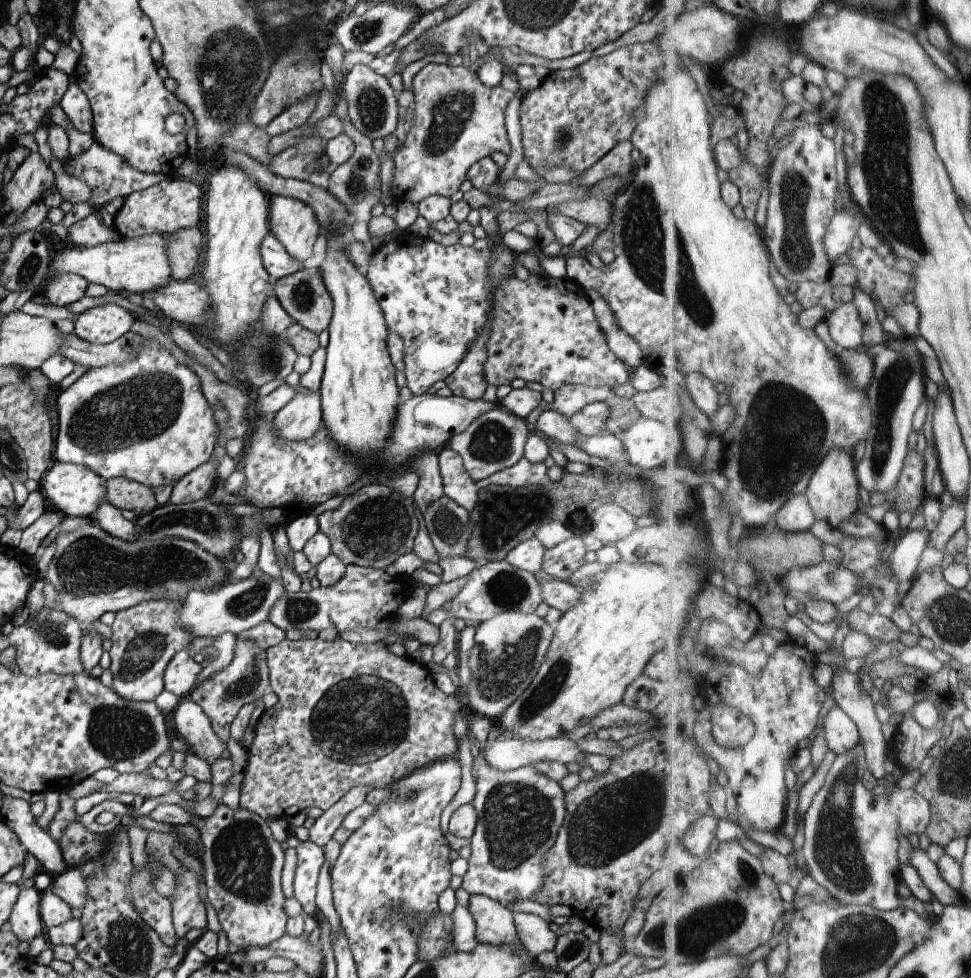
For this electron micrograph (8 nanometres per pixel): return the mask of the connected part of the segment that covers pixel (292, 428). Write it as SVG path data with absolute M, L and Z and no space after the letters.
M319 390L297 393L282 410L273 415L274 428L285 440L309 440L322 426L322 404Z

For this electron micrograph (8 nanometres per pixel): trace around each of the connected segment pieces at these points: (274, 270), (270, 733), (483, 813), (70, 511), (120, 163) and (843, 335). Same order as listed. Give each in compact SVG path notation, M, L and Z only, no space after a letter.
M270 234L264 236L262 242L260 242L260 256L262 264L264 264L264 270L268 272L269 276L273 276L276 279L305 269L304 262L292 258L286 252L286 248L276 240L275 236Z
M316 638L316 640L285 639L266 651L266 659L270 682L269 691L274 692L279 700L275 706L264 711L262 718L256 724L256 736L247 750L248 765L243 772L244 780L242 788L240 788L240 808L254 812L262 819L268 816L273 816L274 819L286 819L312 807L326 811L354 786L370 786L371 790L374 788L386 789L392 783L415 772L418 768L429 766L438 760L442 760L442 758L457 756L460 742L455 738L452 729L454 728L454 718L462 712L463 699L458 695L447 696L442 690L439 690L434 682L434 674L423 664L423 661L418 662L408 654L395 656L382 642L352 644L340 638L332 640L332 642L319 638Z
M480 753L474 758L472 774L476 781L477 792L471 804L476 810L478 824L471 838L472 855L468 860L468 872L462 877L461 888L470 895L482 894L503 904L530 900L532 896L538 894L544 882L542 858L548 854L548 850L552 850L562 827L566 816L566 792L556 780L544 776L542 772L532 768L532 765L502 772L488 766L488 762Z
M58 462L46 472L40 484L41 492L50 509L60 512L64 517L93 518L100 502L106 497L106 482L86 466Z
M96 141L90 146L90 149L86 149L76 158L72 157L70 159L66 172L76 176L76 178L81 178L88 184L92 191L91 206L106 206L115 198L126 198L134 192L145 190L167 179L161 173L144 173L135 170L132 166L128 166L120 156L110 152L110 150L107 150Z
M855 302L842 305L828 319L833 340L846 349L858 349L865 345L866 322L862 310Z

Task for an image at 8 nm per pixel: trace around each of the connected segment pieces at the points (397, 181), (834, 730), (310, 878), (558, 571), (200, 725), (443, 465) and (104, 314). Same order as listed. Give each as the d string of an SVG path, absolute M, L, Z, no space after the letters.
M428 64L413 78L412 104L409 133L394 156L392 200L418 205L424 198L438 194L450 197L467 179L467 172L474 162L490 157L493 152L511 154L505 128L505 111L514 98L510 90L486 87L475 72L458 66Z
M838 704L828 713L823 727L831 750L837 755L852 752L863 740L858 722Z
M307 841L302 842L297 851L298 868L294 878L294 897L302 905L304 915L314 916L318 911L315 904L318 876L325 862L323 848Z
M571 537L554 548L545 549L541 569L553 579L567 581L584 564L586 546L581 538Z
M190 696L182 698L174 710L174 724L190 753L208 765L223 757L227 744L214 734L210 720Z
M444 448L437 458L444 494L452 498L458 506L472 512L478 504L480 483L470 478L462 458L452 448Z
M102 304L82 312L74 320L74 334L90 344L104 346L130 331L136 316L118 304Z

